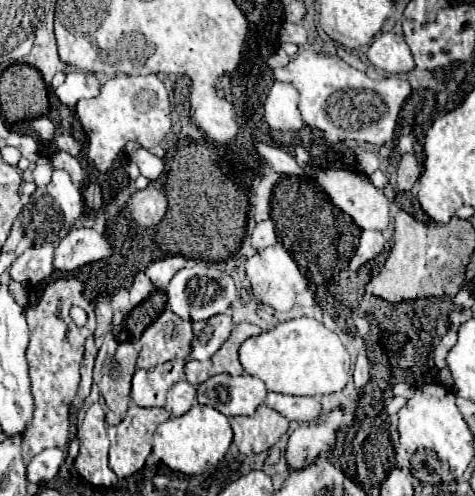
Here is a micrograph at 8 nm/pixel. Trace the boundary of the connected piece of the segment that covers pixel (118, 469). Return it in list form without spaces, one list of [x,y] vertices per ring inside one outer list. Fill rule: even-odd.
[[[131,405],[125,419],[115,425],[115,427],[109,427],[109,439],[111,439],[111,449],[109,449],[109,467],[115,471],[117,477],[129,477],[133,473],[137,473],[143,465],[145,465],[145,459],[149,457],[151,453],[151,437],[157,429],[157,425],[161,425],[163,421],[167,421],[171,415],[165,411],[165,409],[159,409],[159,407],[151,407],[151,409],[145,409],[145,407],[137,407],[137,405]]]

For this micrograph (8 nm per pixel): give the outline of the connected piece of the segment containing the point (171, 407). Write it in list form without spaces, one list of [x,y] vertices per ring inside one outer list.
[[[177,381],[177,385],[173,385],[173,389],[169,389],[167,393],[165,409],[173,417],[181,417],[193,407],[193,403],[195,403],[195,387],[187,381]]]

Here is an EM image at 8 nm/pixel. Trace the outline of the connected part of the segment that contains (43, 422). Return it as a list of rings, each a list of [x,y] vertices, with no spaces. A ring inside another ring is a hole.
[[[63,279],[51,283],[43,291],[39,305],[25,305],[25,315],[31,331],[27,347],[27,363],[29,363],[31,393],[35,401],[33,421],[27,425],[23,435],[23,459],[29,461],[33,455],[37,455],[47,447],[65,449],[69,441],[69,407],[79,385],[83,343],[95,331],[95,313],[93,305],[83,297],[83,283],[79,283],[77,279],[69,281]],[[71,305],[81,305],[89,315],[85,327],[77,329],[69,319]]]

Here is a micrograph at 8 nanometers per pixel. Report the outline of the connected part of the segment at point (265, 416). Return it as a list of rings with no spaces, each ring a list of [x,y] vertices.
[[[259,405],[251,417],[231,417],[229,421],[231,421],[231,429],[235,433],[233,443],[239,447],[239,451],[243,455],[267,451],[271,445],[275,445],[285,435],[285,431],[289,427],[289,421],[281,413],[277,413],[275,409],[271,409],[267,405]]]

